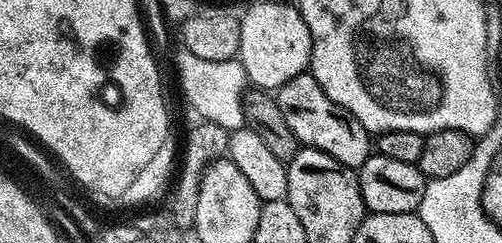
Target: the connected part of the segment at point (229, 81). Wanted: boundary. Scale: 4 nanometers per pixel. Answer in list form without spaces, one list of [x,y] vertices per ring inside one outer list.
[[[177,43],[174,50],[174,64],[182,94],[201,121],[220,124],[226,130],[238,130],[245,125],[245,97],[248,79],[241,62],[214,61],[193,55],[186,45]]]

